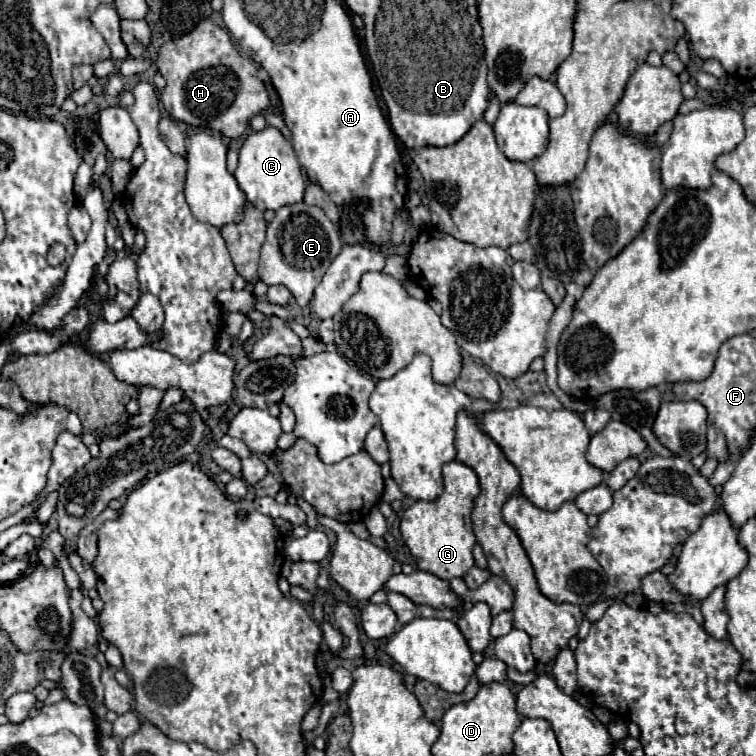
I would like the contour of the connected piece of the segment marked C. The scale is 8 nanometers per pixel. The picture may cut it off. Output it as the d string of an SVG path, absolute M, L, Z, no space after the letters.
M266 126L260 132L250 132L240 148L238 168L234 172L240 190L246 194L246 200L260 212L264 210L278 210L286 204L302 202L306 180L300 170L298 156L292 144L282 136L280 130Z

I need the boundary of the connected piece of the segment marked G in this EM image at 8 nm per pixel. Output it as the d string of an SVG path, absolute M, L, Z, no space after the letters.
M458 460L448 462L442 468L442 476L444 476L444 494L434 502L420 500L412 504L402 514L400 534L420 570L426 570L450 582L452 578L464 578L466 572L474 566L472 548L476 544L476 536L472 532L470 512L472 502L480 492L480 484L476 472L472 472L472 468L460 464Z

